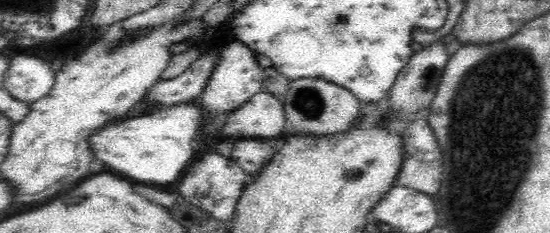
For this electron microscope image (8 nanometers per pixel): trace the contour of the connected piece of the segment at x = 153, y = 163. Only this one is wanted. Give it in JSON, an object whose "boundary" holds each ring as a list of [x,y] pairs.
{"boundary":[[[181,103],[155,114],[131,118],[125,122],[109,123],[90,137],[94,159],[103,160],[125,176],[145,184],[171,184],[187,168],[193,158],[191,142],[203,130],[203,114],[197,104]]]}

